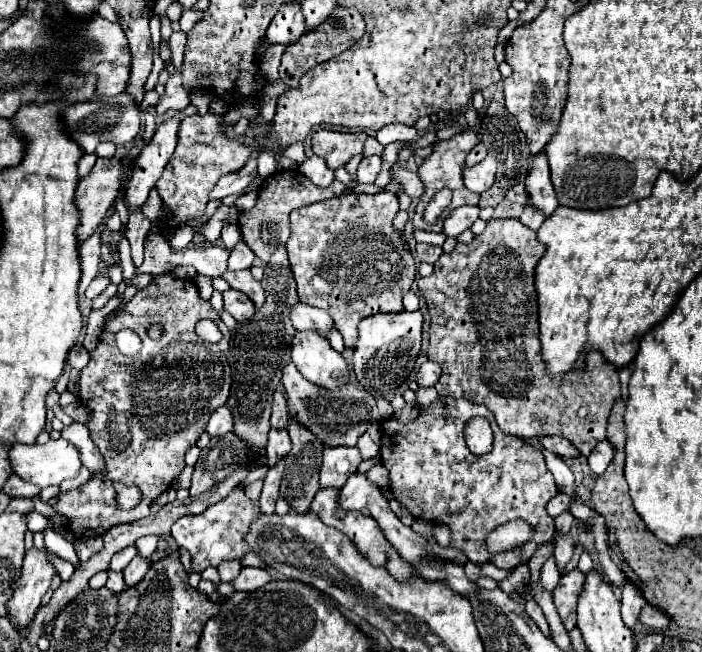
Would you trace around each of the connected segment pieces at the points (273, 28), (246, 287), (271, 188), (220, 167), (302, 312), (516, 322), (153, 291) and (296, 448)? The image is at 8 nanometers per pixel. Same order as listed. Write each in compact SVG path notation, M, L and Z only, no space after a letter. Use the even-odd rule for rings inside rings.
M283 4L267 28L267 40L271 44L291 44L305 32L305 20L299 4Z
M225 270L223 278L227 280L227 284L243 294L247 294L251 298L251 302L255 304L255 308L259 310L265 304L265 290L261 286L261 282L257 282L249 270L239 270L239 272L231 272Z
M283 170L283 172L275 172L273 176L265 178L263 184L259 186L259 198L257 204L251 210L239 212L237 218L237 226L243 234L245 244L253 250L253 254L261 260L267 262L271 252L275 252L275 248L283 246L287 242L289 236L289 214L295 208L319 202L319 200L327 200L327 198L335 198L341 196L345 192L345 184L341 182L333 182L327 188L319 188L313 182L309 182L299 170Z
M207 112L205 116L193 114L187 116L181 124L179 124L179 132L177 132L177 146L175 152L167 164L167 168L163 170L161 178L157 180L155 188L159 192L159 196L163 198L165 204L165 228L173 228L175 224L185 222L191 216L201 216L205 210L205 204L209 202L209 192L213 190L215 182L229 174L235 172L239 168L243 168L245 160L253 154L257 154L257 146L247 148L235 140L229 140L225 134L219 132L219 116Z
M297 302L295 306L291 306L289 318L297 330L315 328L315 330L323 332L323 336L327 336L329 328L333 328L333 320L331 320L331 316L327 316L327 312L313 308L313 306L307 306L303 302Z
M509 218L489 220L487 228L469 244L457 244L451 254L441 254L435 262L435 272L417 282L421 296L427 300L431 318L427 358L443 368L443 374L435 384L439 396L485 404L495 414L497 426L511 436L537 440L543 434L557 434L567 438L581 456L589 456L595 444L605 438L611 408L621 396L619 374L603 360L603 356L589 354L585 370L547 376L541 358L535 302L535 264L541 260L543 252L545 246L537 242L535 230Z
M171 274L153 278L149 286L139 290L133 300L127 304L125 312L121 312L117 318L109 320L99 336L97 346L89 352L91 360L81 370L81 382L79 382L79 402L89 410L89 422L87 428L91 432L91 440L103 454L105 466L101 472L93 474L91 480L77 490L59 492L57 504L53 510L67 518L67 530L75 538L91 538L91 536L103 536L111 526L115 524L129 524L139 518L149 516L149 506L155 498L159 498L163 492L171 488L175 478L185 468L185 452L195 446L201 432L205 430L205 424L211 416L211 412L227 402L229 388L231 388L231 370L229 370L229 328L221 322L217 312L211 308L209 302L201 300L197 286L191 280L181 280ZM199 320L213 320L219 330L223 332L223 340L217 344L207 344L195 334L195 324ZM149 324L161 324L165 328L165 334L159 340L151 340L147 336ZM123 328L131 328L141 338L141 350L135 356L125 356L115 344L115 336ZM115 482L123 484L135 484L143 492L143 500L133 510L119 510L115 506Z
M289 420L287 430L291 436L293 448L291 448L287 462L285 462L285 472L283 472L283 480L281 480L281 498L287 500L287 504L291 506L293 512L305 514L309 510L309 504L311 504L315 492L319 490L319 464L323 460L321 458L323 456L323 444L319 444L315 440L315 436L311 436L311 432L307 432L295 420Z

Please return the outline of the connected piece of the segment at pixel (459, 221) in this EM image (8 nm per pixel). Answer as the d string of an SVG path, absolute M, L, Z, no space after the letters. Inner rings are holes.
M459 206L447 214L443 220L443 234L447 238L457 238L479 218L479 206Z

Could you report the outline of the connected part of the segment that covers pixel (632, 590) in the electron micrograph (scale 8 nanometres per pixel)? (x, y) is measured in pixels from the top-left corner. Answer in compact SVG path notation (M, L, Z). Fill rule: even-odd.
M629 580L621 586L621 594L623 594L623 598L621 598L623 622L629 624L629 628L635 628L635 622L639 620L639 612L647 602L643 600L643 594Z

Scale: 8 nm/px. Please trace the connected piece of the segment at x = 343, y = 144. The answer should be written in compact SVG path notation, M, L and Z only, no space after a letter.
M317 130L311 138L311 148L325 160L331 170L345 166L355 154L361 154L367 134L365 132L333 132Z

